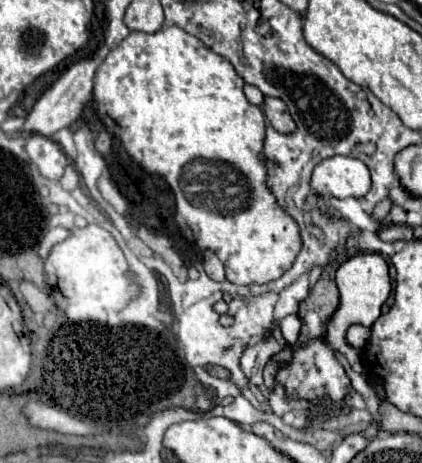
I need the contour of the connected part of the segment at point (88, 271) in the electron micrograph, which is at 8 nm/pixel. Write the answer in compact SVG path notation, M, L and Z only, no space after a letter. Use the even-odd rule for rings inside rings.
M96 224L74 228L68 240L52 246L44 260L44 270L48 276L56 276L56 304L72 322L105 324L110 312L122 310L136 294L136 286L128 278L128 264L122 250L116 246L110 232Z

